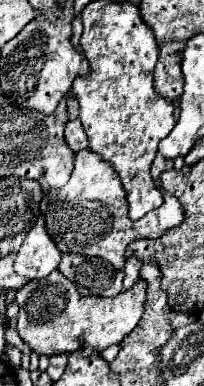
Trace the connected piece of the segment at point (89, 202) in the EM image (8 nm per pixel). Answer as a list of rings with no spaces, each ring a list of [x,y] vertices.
[[[90,149],[76,153],[74,171],[70,181],[60,189],[48,189],[42,197],[42,215],[46,219],[46,229],[62,255],[84,253],[86,257],[102,257],[116,269],[124,269],[126,247],[136,239],[156,239],[164,231],[178,227],[182,223],[182,205],[168,191],[164,193],[164,205],[154,209],[140,221],[128,217],[128,203],[122,183],[110,165],[102,161]]]

